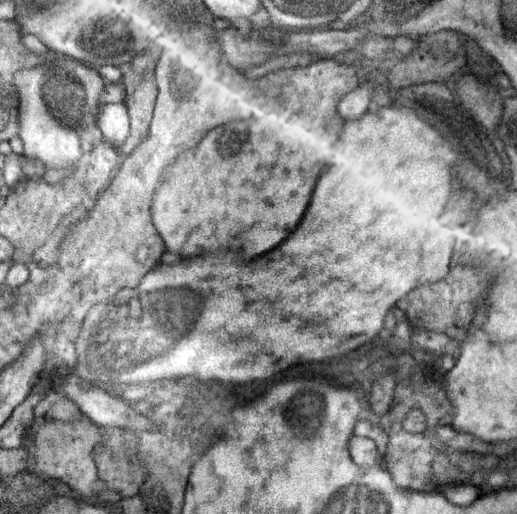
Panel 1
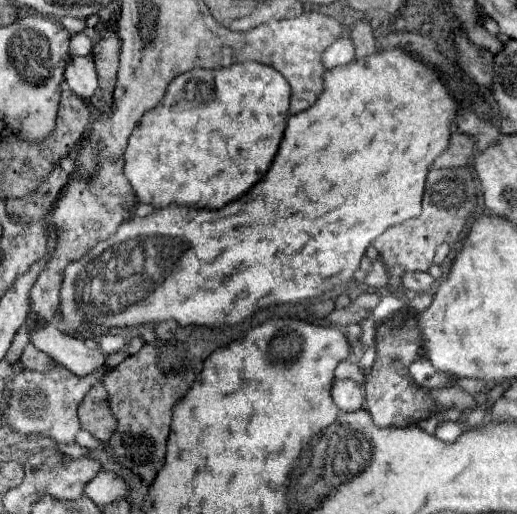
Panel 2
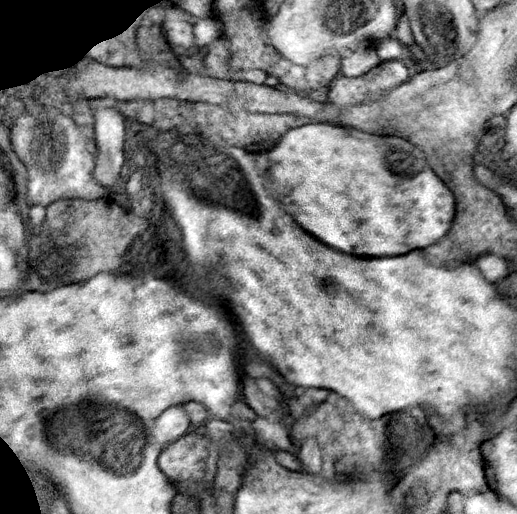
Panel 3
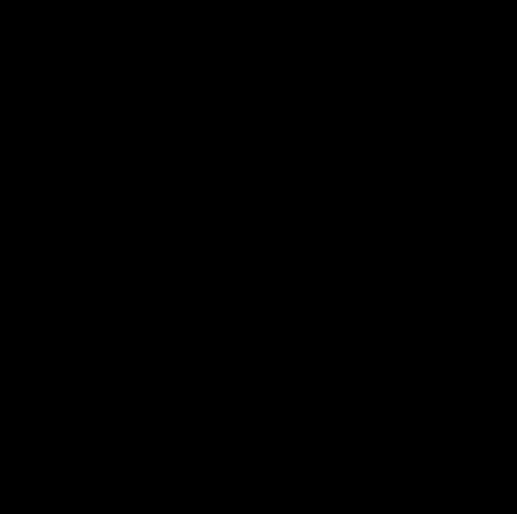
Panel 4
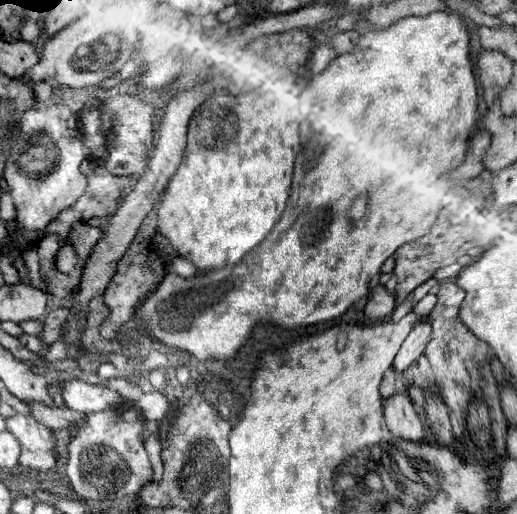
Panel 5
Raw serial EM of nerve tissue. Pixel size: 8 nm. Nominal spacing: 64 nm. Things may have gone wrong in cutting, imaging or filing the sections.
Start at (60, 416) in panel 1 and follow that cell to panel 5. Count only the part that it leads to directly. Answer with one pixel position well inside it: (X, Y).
(56, 419)

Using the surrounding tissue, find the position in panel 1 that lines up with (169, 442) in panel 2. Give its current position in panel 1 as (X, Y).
(186, 494)

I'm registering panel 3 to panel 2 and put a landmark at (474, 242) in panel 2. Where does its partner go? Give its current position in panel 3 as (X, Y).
(369, 481)

